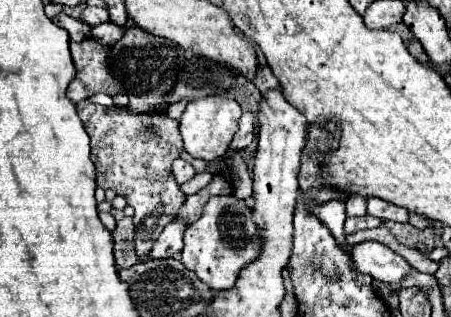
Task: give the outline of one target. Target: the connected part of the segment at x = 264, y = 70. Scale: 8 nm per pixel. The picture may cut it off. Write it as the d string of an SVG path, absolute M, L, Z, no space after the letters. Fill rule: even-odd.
M259 67L259 73L257 73L257 77L253 79L253 85L255 85L259 91L279 89L279 81L277 81L277 77L273 75L273 71L271 71L269 67Z

